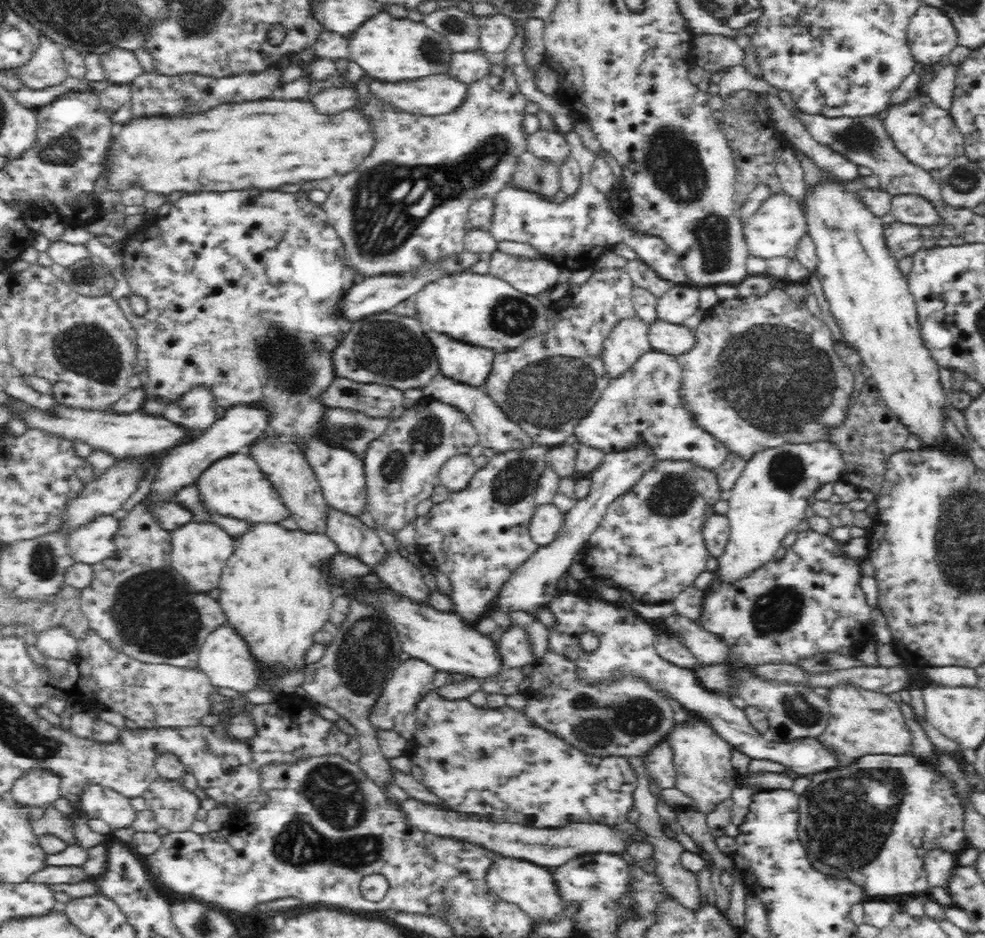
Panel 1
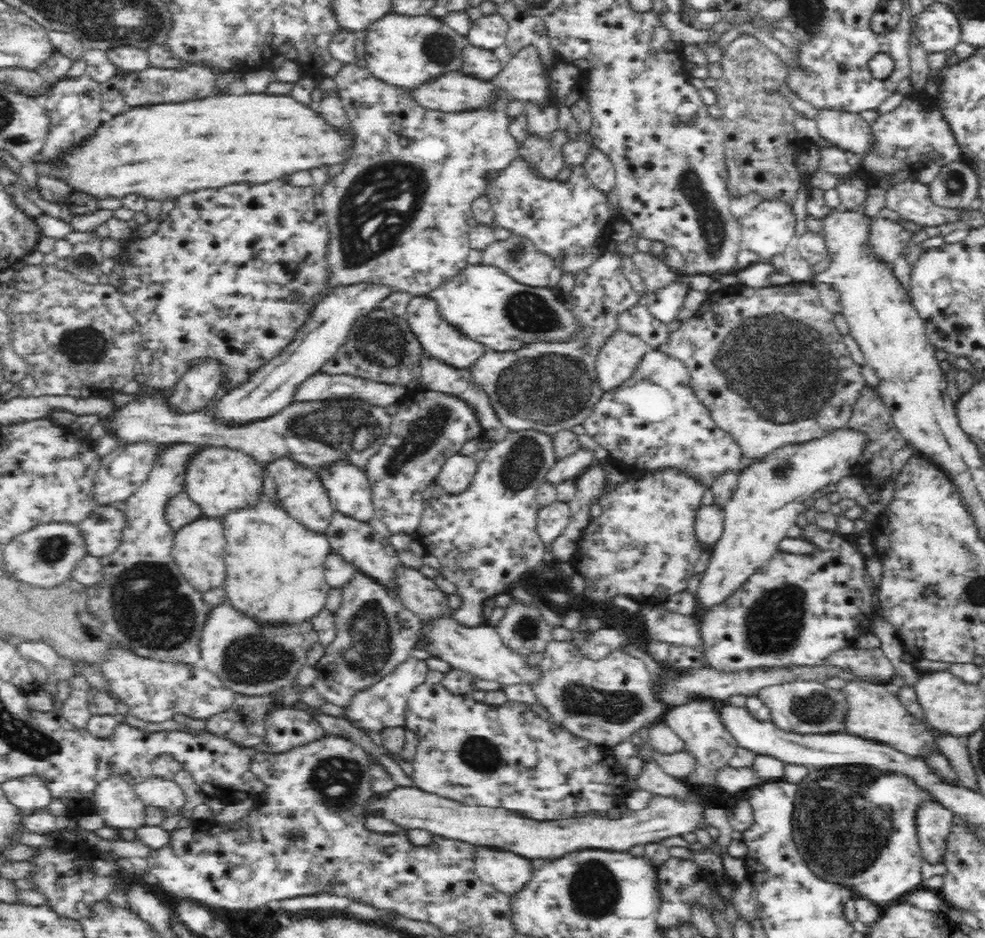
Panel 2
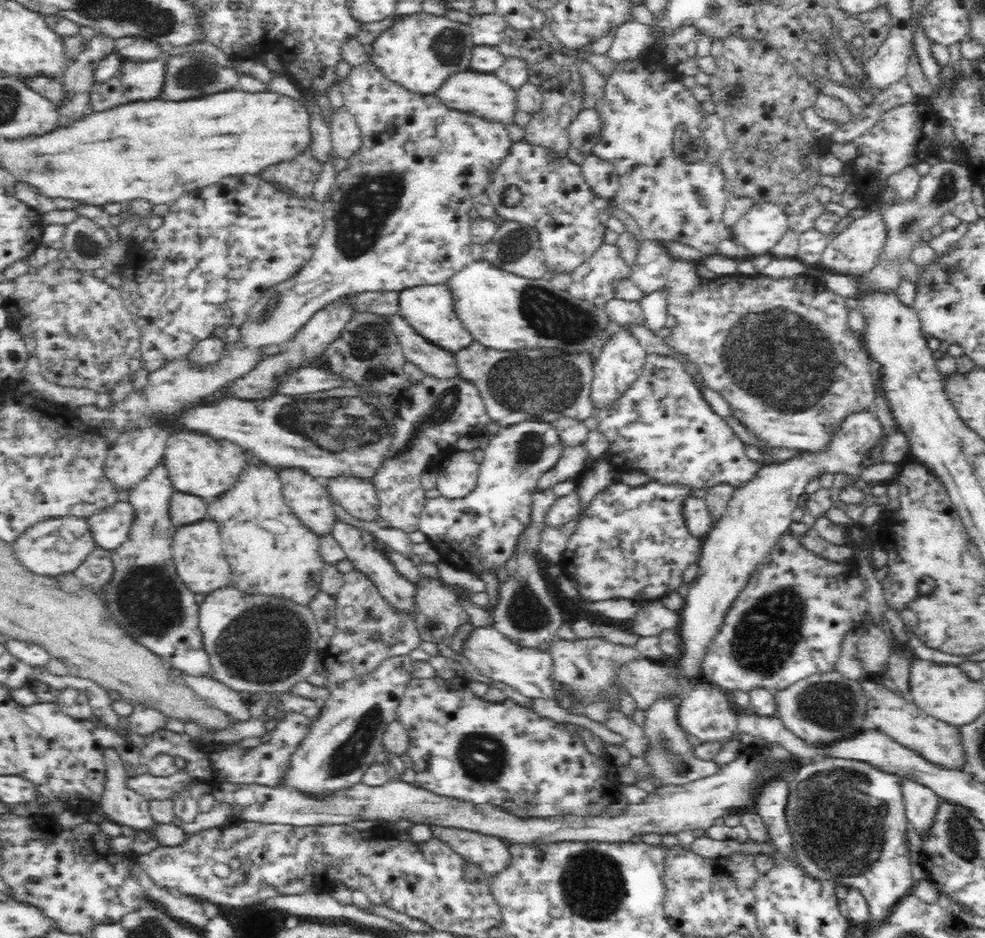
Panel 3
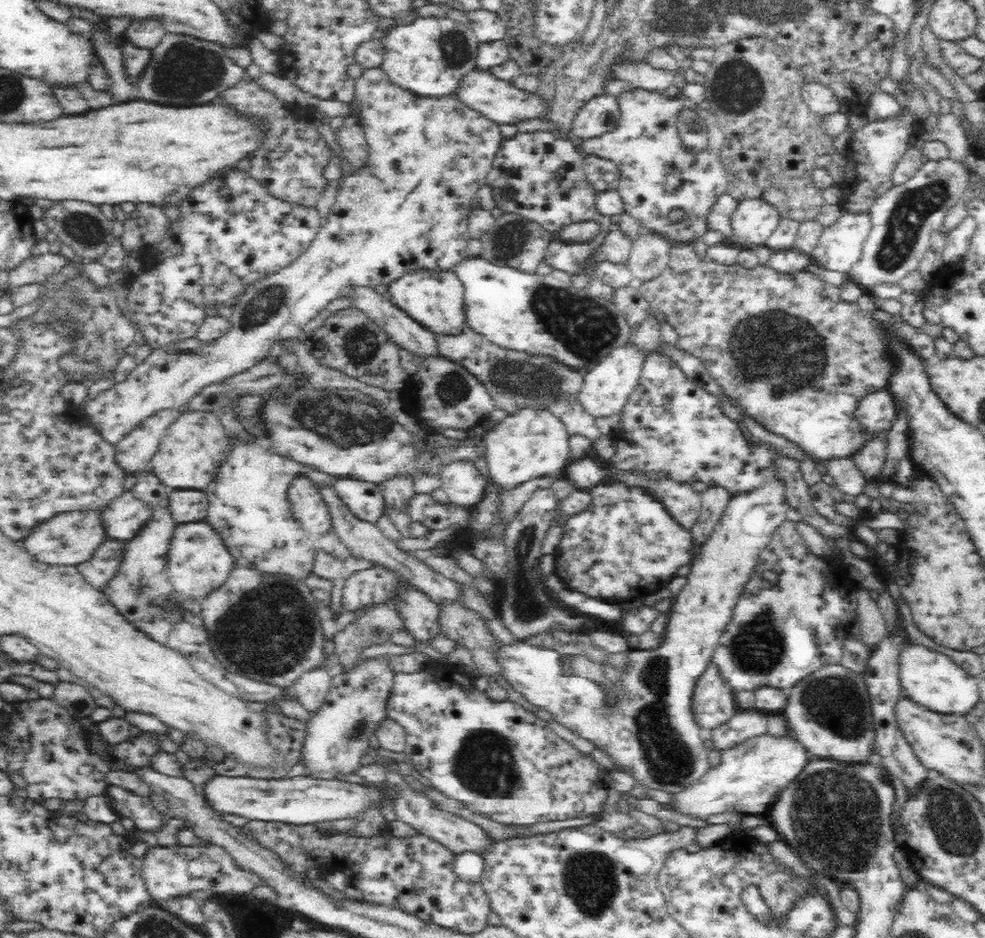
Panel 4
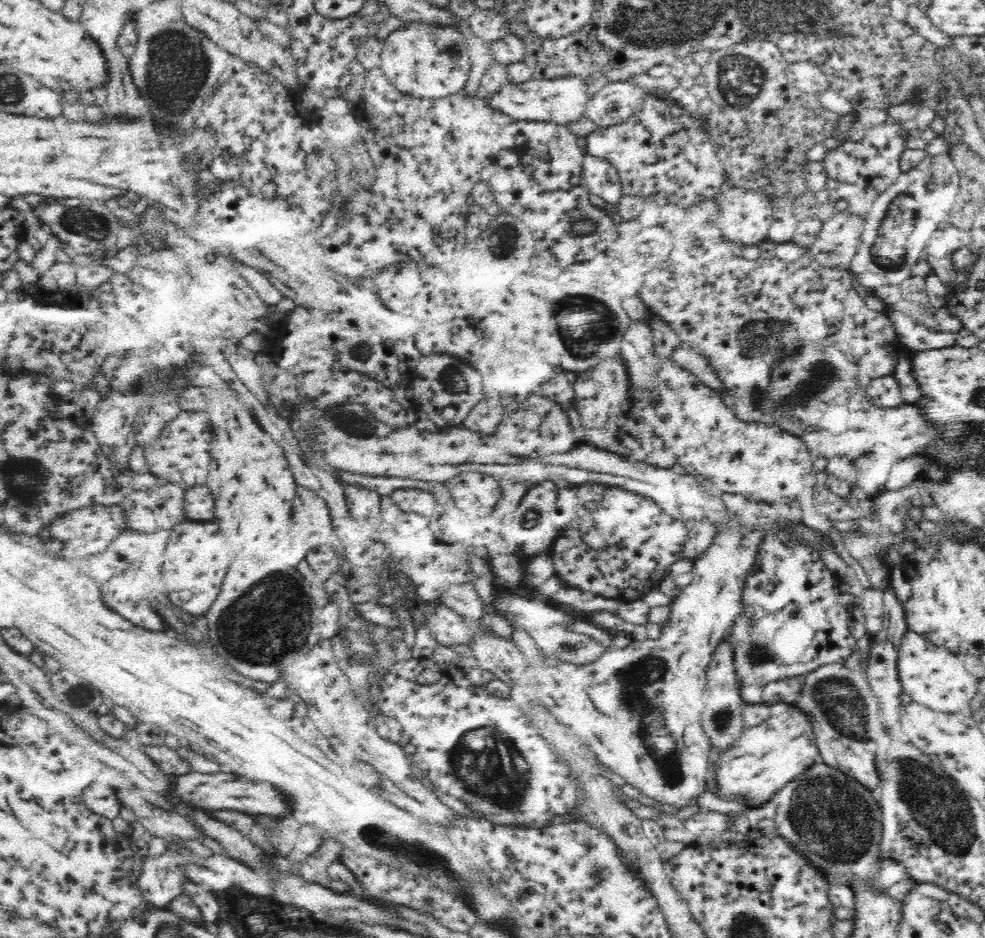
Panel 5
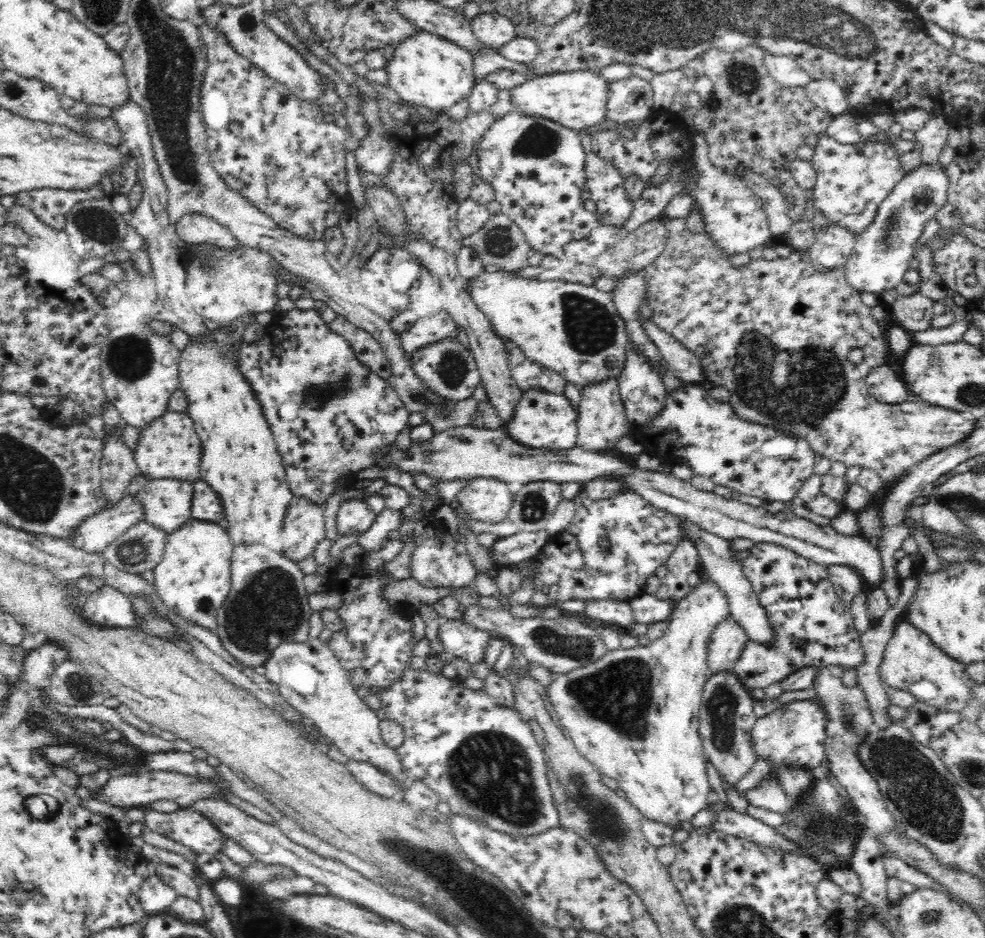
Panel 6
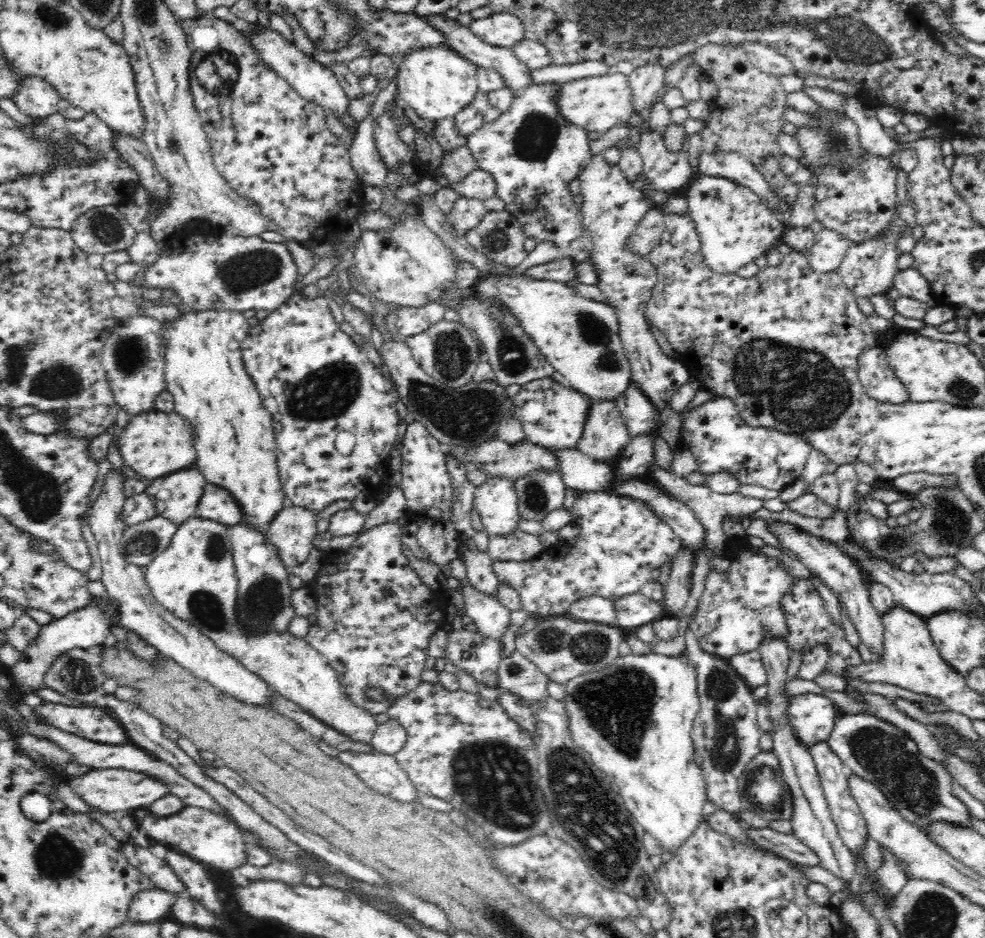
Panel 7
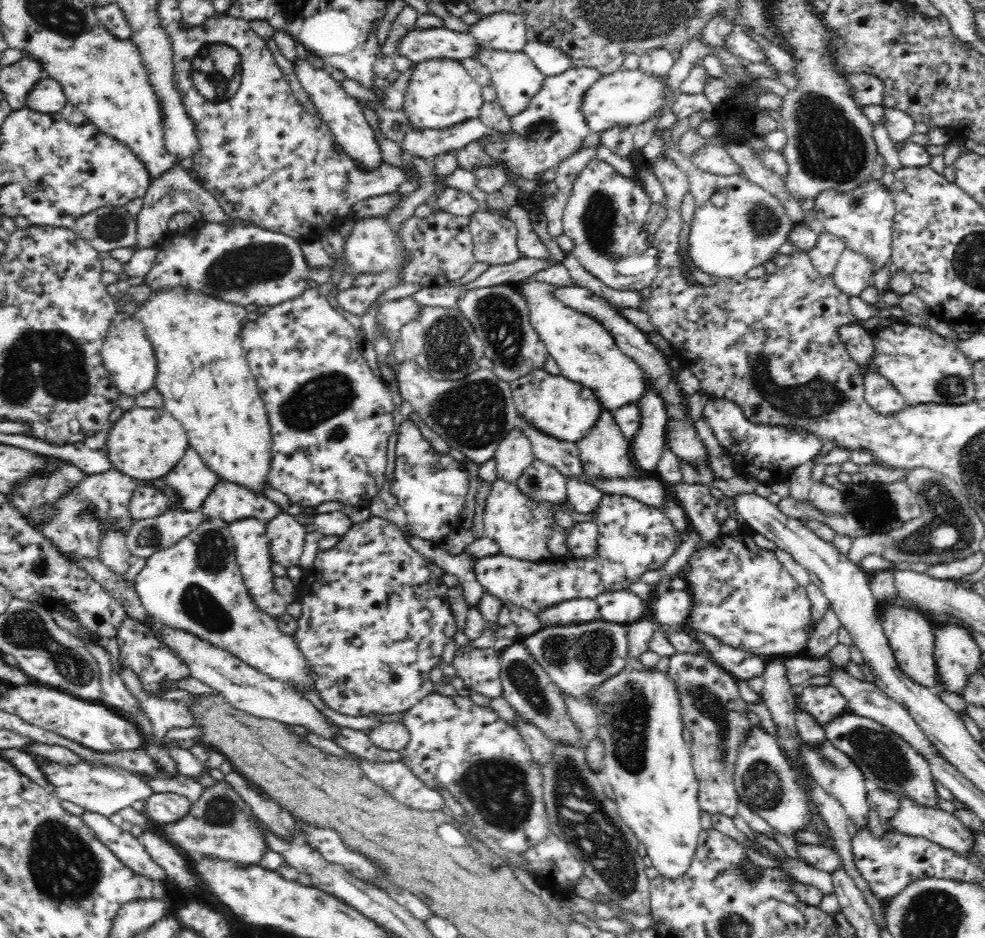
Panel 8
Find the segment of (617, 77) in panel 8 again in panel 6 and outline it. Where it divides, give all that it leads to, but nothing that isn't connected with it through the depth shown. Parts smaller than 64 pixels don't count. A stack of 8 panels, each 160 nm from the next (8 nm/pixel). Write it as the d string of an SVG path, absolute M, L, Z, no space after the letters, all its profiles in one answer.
M575 70L528 78L522 84L509 90L514 110L524 115L550 119L573 131L587 135L606 119L608 86L607 80L594 71Z

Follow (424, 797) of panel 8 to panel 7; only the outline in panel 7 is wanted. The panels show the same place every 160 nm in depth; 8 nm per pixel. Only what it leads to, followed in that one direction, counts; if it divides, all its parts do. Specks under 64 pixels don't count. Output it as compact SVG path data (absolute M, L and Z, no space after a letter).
M346 750L340 751L336 758L378 794L404 802L413 802L419 797L394 755Z

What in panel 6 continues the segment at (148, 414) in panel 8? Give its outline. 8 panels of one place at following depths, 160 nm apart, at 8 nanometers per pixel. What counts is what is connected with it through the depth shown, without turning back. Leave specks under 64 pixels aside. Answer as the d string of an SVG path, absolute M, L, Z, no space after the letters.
M168 411L163 417L153 420L144 430L136 433L132 442L133 457L142 475L148 479L171 478L186 482L200 480L203 452L201 440L192 422L192 417L187 411Z

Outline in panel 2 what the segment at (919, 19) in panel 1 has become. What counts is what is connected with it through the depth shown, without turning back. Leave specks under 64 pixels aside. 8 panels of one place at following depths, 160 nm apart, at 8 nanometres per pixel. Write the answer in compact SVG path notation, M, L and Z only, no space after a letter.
M940 1L928 6L918 18L920 46L929 53L951 53L961 41L961 26L958 15Z

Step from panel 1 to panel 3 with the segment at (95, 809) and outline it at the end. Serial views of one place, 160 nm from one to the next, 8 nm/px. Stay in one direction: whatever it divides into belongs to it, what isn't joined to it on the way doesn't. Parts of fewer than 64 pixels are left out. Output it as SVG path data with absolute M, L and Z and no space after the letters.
M108 748L108 750L104 750L103 755L105 758L106 776L100 784L102 812L106 814L108 820L112 820L120 826L130 826L135 831L149 830L152 826L155 826L156 822L150 812L149 800L126 786L125 779L128 776L117 752L113 748Z

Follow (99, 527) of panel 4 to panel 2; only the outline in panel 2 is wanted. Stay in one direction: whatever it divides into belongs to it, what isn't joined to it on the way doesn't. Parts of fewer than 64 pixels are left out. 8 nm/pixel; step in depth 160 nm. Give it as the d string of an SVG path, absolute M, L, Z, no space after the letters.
M47 522L15 536L10 544L4 546L4 566L8 566L8 570L12 570L10 574L16 574L16 578L20 578L20 581L38 587L51 587L70 578L72 571L86 555L86 541L80 531L79 523Z

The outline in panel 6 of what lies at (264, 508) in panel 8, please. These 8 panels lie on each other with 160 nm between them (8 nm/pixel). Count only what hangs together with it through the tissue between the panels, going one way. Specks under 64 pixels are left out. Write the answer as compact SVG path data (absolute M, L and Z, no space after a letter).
M196 482L193 488L192 518L211 523L223 523L222 502L218 494L206 482Z

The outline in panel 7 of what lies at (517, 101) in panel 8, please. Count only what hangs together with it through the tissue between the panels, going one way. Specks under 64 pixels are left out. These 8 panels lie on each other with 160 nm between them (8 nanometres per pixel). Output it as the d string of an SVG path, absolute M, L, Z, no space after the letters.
M426 14L426 16L418 16L422 20L430 23L434 29L438 29L446 44L450 48L453 48L456 52L459 52L462 56L465 56L470 62L473 62L478 67L492 68L496 70L498 74L501 74L505 80L505 86L516 90L516 88L522 88L522 86L528 86L531 84L530 69L524 63L520 62L520 59L514 55L514 51L511 48L504 48L501 46L492 46L487 42L484 42L480 37L476 36L468 26L462 25L456 19L450 19L443 14Z

